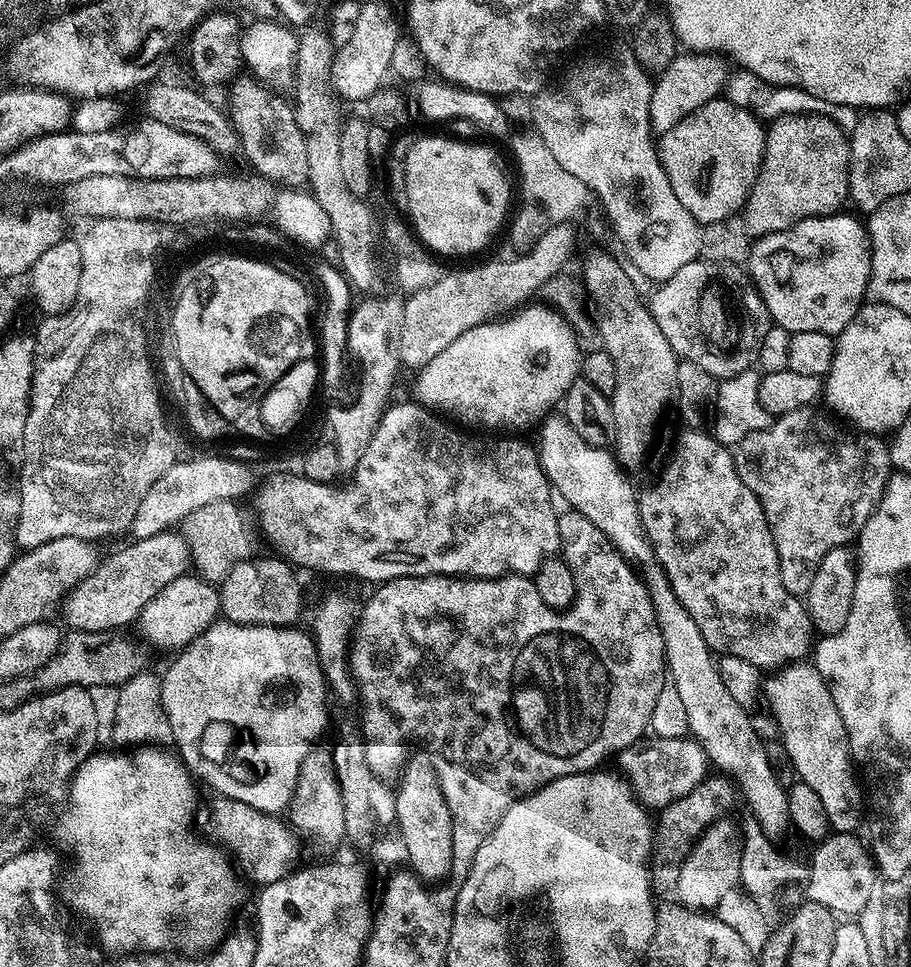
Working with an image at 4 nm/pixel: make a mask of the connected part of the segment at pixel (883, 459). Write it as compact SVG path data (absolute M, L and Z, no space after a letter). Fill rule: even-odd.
M820 406L790 410L790 414L775 417L762 430L746 434L742 442L734 445L732 454L738 478L754 490L766 514L770 534L778 550L782 586L786 586L790 594L801 598L807 597L810 582L814 582L814 574L818 566L822 566L822 558L826 558L830 550L851 545L859 537L884 497L892 468L889 445L883 435L861 432L852 426L843 428L839 423L843 424Z

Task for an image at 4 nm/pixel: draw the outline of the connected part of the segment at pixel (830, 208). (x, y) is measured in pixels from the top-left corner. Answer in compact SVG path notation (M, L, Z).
M783 116L777 120L771 121L766 128L766 137L764 144L764 164L760 168L760 174L756 179L754 191L748 196L742 209L744 225L748 227L748 235L753 238L759 238L766 234L774 234L786 230L790 226L794 226L803 220L809 220L812 216L831 216L839 213L840 208L849 199L848 195L848 163L850 162L850 150L848 149L849 137L839 128L834 121L825 116Z

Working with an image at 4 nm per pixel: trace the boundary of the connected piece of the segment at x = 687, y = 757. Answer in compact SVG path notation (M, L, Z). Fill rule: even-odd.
M668 736L657 744L645 748L633 747L623 753L623 773L641 804L652 810L666 807L678 798L686 798L694 786L698 786L709 775L710 765L704 748L695 738L683 740L680 736Z

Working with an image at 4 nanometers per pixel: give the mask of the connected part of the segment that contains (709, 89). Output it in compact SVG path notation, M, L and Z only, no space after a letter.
M682 52L655 79L650 100L653 133L660 135L688 116L694 109L717 99L725 91L730 71L723 55L710 52Z

